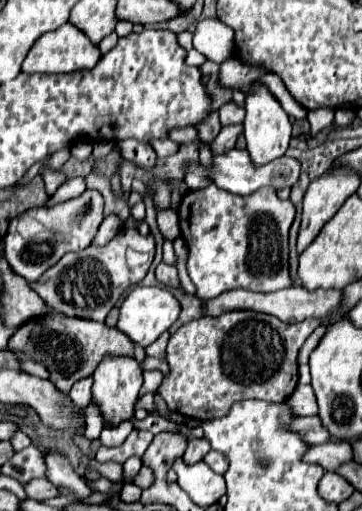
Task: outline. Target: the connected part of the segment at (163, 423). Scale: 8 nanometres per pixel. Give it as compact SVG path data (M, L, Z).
M147 415L145 419L129 419L131 423L135 423L135 427L139 429L149 429L153 435L161 433L161 431L179 431L179 427L167 419L163 419L161 415Z

